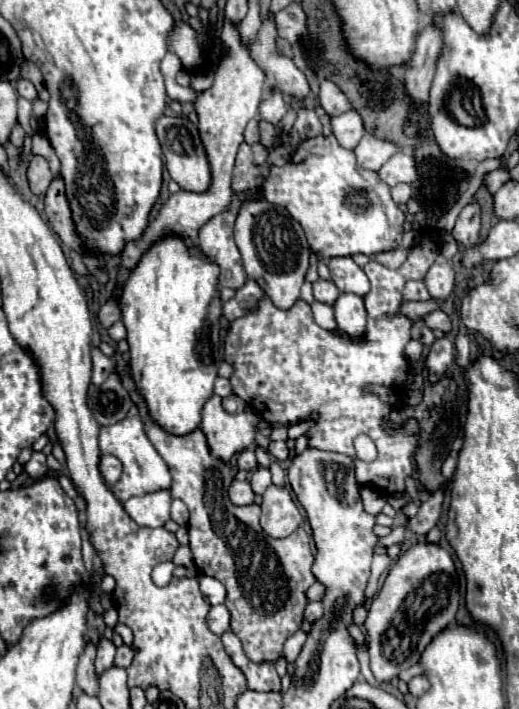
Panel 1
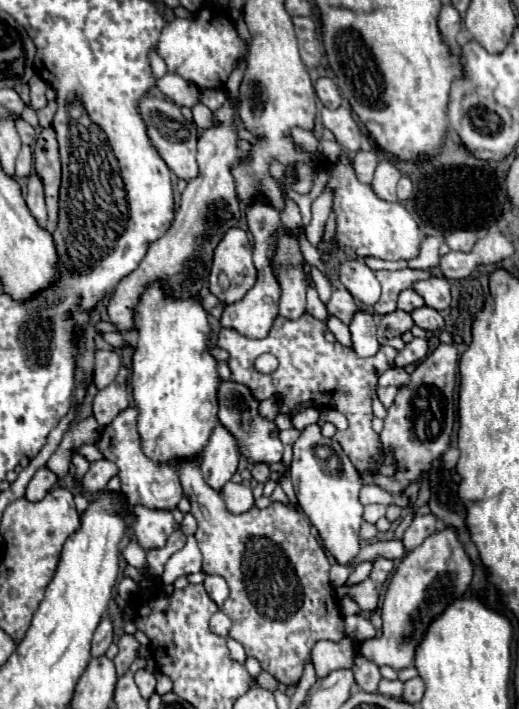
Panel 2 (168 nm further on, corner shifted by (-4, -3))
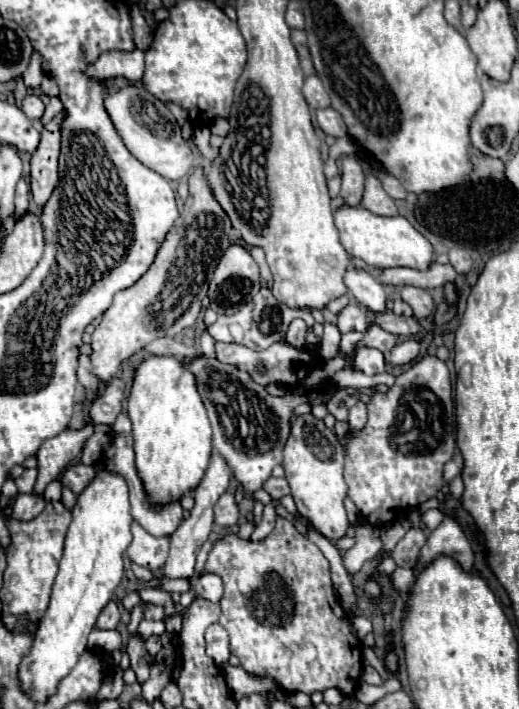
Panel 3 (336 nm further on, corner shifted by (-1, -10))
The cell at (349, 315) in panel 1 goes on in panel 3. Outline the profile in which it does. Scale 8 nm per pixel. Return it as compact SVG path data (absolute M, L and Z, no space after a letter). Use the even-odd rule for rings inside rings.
M357 345L355 349L355 357L353 357L357 369L361 369L367 375L375 375L375 373L383 373L385 371L385 361L383 361L383 353L373 349L373 347L365 347L365 345Z

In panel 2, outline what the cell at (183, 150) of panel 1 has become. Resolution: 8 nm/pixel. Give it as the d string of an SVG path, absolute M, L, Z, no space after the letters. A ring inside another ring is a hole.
M152 94L140 98L140 116L142 116L144 124L146 124L146 132L148 132L148 138L152 140L152 146L158 150L158 154L162 156L166 166L178 178L184 178L184 180L194 178L198 174L198 164L196 164L196 140L198 140L198 134L196 134L196 124L188 122L174 102L164 100L164 98L156 98Z

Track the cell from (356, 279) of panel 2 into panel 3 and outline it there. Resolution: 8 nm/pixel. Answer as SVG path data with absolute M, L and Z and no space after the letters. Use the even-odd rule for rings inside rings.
M347 269L345 285L359 305L377 313L385 311L385 299L387 299L385 287L379 281L375 281L367 271Z

